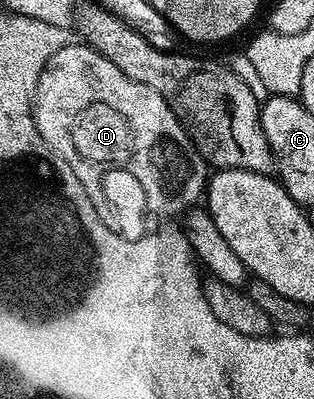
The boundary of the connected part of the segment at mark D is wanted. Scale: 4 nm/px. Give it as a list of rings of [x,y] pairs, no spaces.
[[[73,43],[63,45],[44,64],[44,70],[36,84],[36,96],[32,99],[32,118],[38,135],[48,138],[68,162],[76,165],[97,165],[100,171],[128,169],[145,192],[149,214],[161,213],[164,217],[176,217],[183,209],[191,210],[195,201],[205,196],[210,169],[205,164],[195,143],[184,130],[184,125],[174,111],[151,87],[146,87],[118,71],[110,59],[106,59],[89,45]]]

